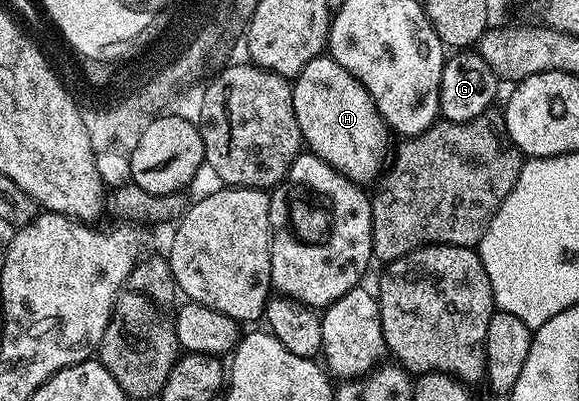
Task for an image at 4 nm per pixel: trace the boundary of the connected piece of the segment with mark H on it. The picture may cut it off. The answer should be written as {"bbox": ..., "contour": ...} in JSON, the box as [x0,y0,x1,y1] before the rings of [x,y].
{"bbox":[292,56,391,184],"contour":[[[319,56],[304,64],[292,82],[292,104],[296,124],[300,124],[302,140],[309,153],[359,184],[373,183],[383,173],[391,131],[364,84],[340,68],[334,58]]]}

